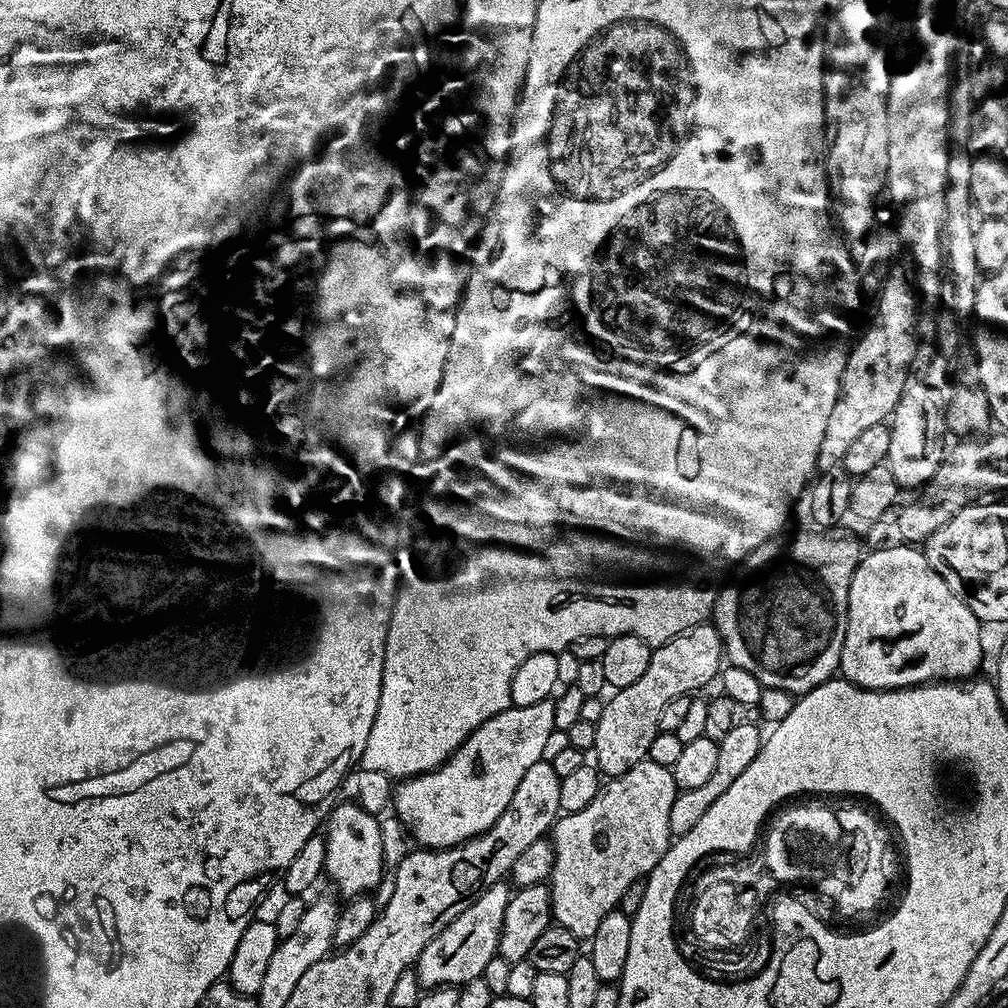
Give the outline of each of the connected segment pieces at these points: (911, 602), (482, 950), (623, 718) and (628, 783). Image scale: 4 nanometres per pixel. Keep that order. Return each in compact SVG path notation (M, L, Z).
M897 543L897 548L880 548L863 557L854 570L848 591L848 621L842 642L839 675L849 684L868 688L871 692L893 692L895 688L919 688L933 682L964 682L980 668L984 660L984 644L980 641L982 625L942 582L942 578L926 562L919 547Z
M507 883L490 886L471 906L462 910L462 914L458 914L458 918L454 918L454 922L450 922L450 926L446 926L446 930L442 930L442 934L434 938L434 942L430 942L422 950L414 965L416 980L421 989L459 986L483 977L486 962L498 955L502 918L509 895L510 888Z
M710 622L696 624L682 634L670 638L664 644L653 647L650 666L642 673L638 682L633 682L625 688L615 689L612 697L605 699L602 706L608 712L599 709L594 723L600 728L600 736L595 740L650 740L653 741L658 733L659 718L662 710L671 699L679 696L692 696L699 688L715 681L722 671L726 653L724 644L715 625Z
M645 758L636 765L630 767L630 770L622 774L616 779L609 779L603 785L601 791L585 809L578 810L577 813L567 813L561 815L550 829L550 847L552 849L552 873L550 875L550 903L552 905L552 918L559 927L570 930L570 934L574 934L577 940L587 941L593 934L594 930L598 930L598 922L602 922L602 918L606 918L606 914L617 911L620 899L626 886L630 886L630 882L635 880L644 880L649 872L654 870L654 866L658 866L658 862L666 854L668 845L673 839L670 830L670 806L674 802L678 789L674 778L672 777L672 769L666 765L658 765L657 762Z

